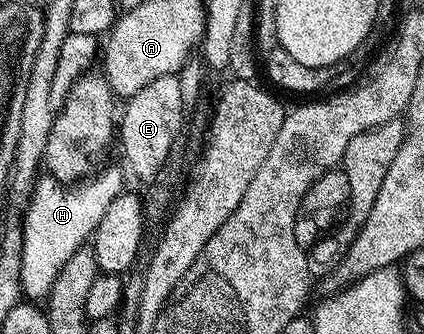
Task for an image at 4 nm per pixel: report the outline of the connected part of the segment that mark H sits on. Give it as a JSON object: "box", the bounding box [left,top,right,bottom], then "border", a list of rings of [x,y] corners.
{"box":[19,164,124,299],"border":[[[107,164],[94,176],[68,186],[50,176],[40,177],[36,181],[35,189],[26,203],[27,215],[21,221],[23,251],[19,284],[24,299],[46,299],[65,260],[69,260],[73,252],[88,245],[97,224],[101,224],[101,216],[105,216],[105,208],[109,208],[109,204],[113,204],[113,200],[124,193],[124,171],[120,170]]]}

